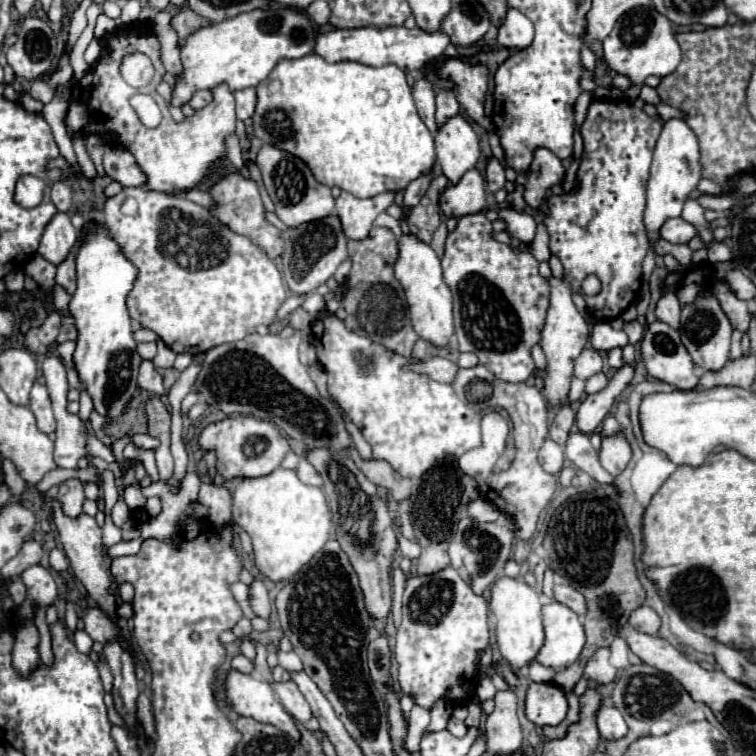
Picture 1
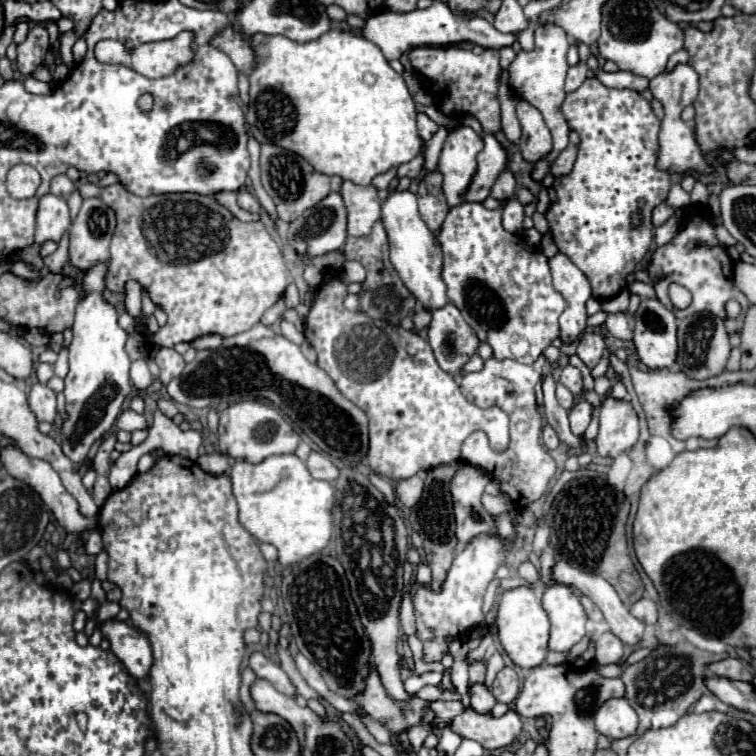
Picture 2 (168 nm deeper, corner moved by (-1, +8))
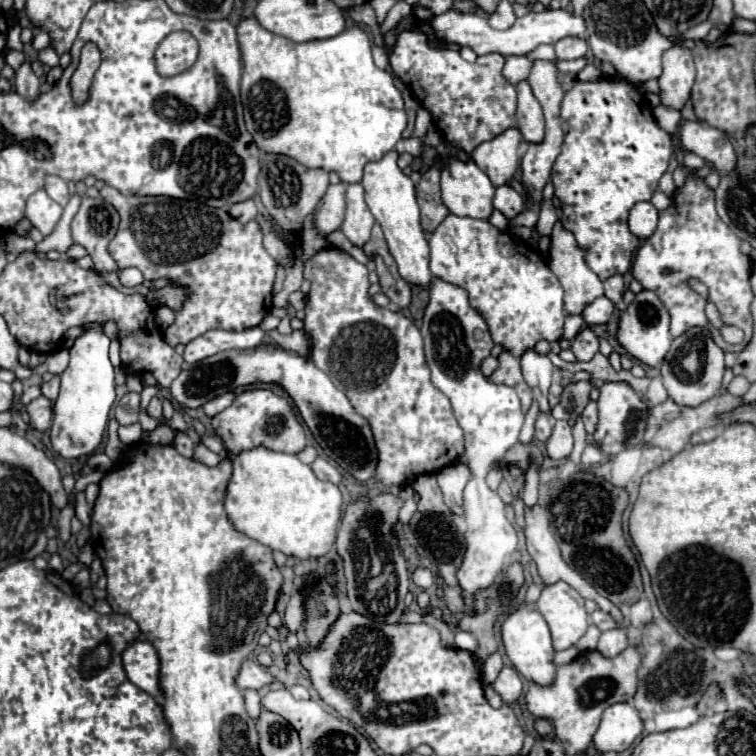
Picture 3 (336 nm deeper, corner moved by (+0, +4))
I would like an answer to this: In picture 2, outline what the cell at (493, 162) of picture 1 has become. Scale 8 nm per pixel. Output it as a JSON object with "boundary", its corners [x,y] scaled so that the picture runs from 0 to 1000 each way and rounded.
{"boundary":[[[669,225],[667,230],[661,230],[661,235],[656,238],[656,243],[651,246],[651,259],[659,265],[659,267],[672,267],[680,262],[680,254],[683,254],[683,238],[677,233],[675,225]]]}

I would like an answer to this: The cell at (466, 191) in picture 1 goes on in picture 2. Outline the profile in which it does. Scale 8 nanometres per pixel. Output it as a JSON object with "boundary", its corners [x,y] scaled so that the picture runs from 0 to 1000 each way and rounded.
{"boundary":[[[638,177],[640,198],[632,204],[632,228],[624,235],[624,243],[616,254],[616,265],[622,267],[640,267],[648,257],[651,243],[669,225],[672,204],[667,193],[651,177]]]}

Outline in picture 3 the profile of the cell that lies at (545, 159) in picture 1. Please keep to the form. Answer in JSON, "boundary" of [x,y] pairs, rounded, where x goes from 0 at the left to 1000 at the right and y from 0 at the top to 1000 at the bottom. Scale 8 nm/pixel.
{"boundary":[[[694,106],[687,108],[681,116],[684,116],[684,169],[697,190],[713,190],[721,183],[718,146]]]}

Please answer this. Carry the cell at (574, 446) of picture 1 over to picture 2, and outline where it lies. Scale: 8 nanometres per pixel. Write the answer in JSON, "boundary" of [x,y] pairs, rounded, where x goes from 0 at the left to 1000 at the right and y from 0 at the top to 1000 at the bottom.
{"boundary":[[[720,492],[720,500],[717,500],[717,519],[720,519],[720,556],[735,569],[738,579],[741,579],[746,587],[775,595],[772,577],[759,577],[759,574],[754,571],[754,563],[751,563],[751,545],[735,532],[733,513],[735,513],[735,505],[733,505],[730,495],[728,495],[728,492]]]}

